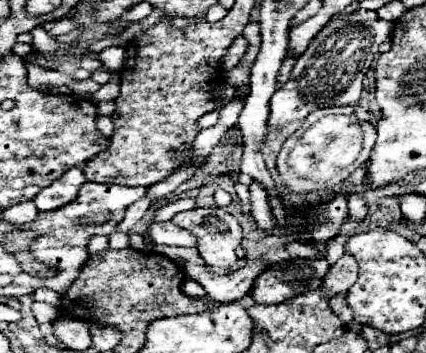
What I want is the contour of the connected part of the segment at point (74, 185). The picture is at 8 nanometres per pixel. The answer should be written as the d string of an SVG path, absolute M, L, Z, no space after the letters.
M71 167L69 171L65 171L65 175L61 175L61 179L57 179L57 183L51 183L49 187L45 187L45 191L39 191L39 195L33 201L39 211L59 209L77 197L77 191L83 183L85 183L83 171Z

